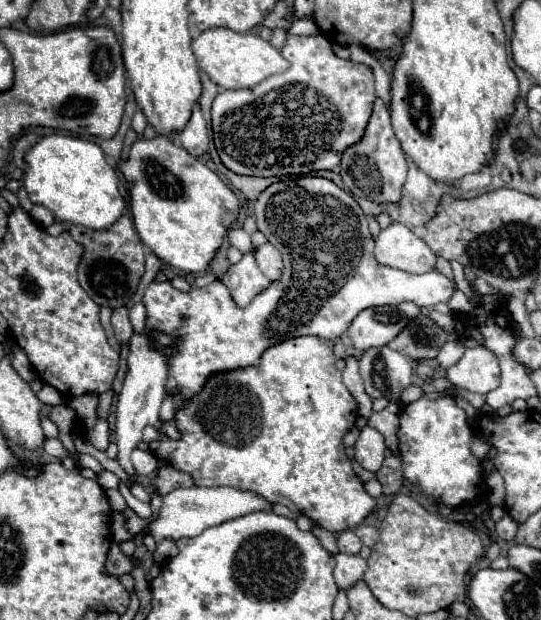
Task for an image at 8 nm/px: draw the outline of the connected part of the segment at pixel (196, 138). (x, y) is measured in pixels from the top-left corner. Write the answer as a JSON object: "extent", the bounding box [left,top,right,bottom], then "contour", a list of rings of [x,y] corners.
{"extent":[176,106,208,156],"contour":[[[194,106],[192,116],[188,120],[188,126],[184,126],[184,130],[180,130],[180,134],[176,136],[176,142],[188,150],[192,156],[200,156],[208,150],[208,128],[204,122],[204,116],[200,112],[198,106]]]}

